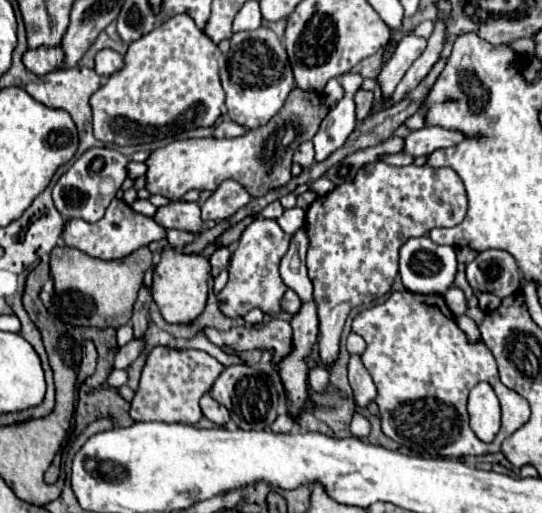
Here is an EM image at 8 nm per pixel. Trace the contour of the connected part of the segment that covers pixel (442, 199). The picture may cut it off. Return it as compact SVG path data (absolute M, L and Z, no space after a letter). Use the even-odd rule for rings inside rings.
M373 162L363 166L353 182L337 186L333 192L319 196L305 214L305 230L309 236L307 270L315 288L315 304L319 312L319 350L323 362L333 362L339 356L339 338L349 312L355 306L371 304L391 290L399 272L397 252L413 236L427 236L433 228L457 226L467 212L467 198L461 178L455 170L433 166L389 166Z

